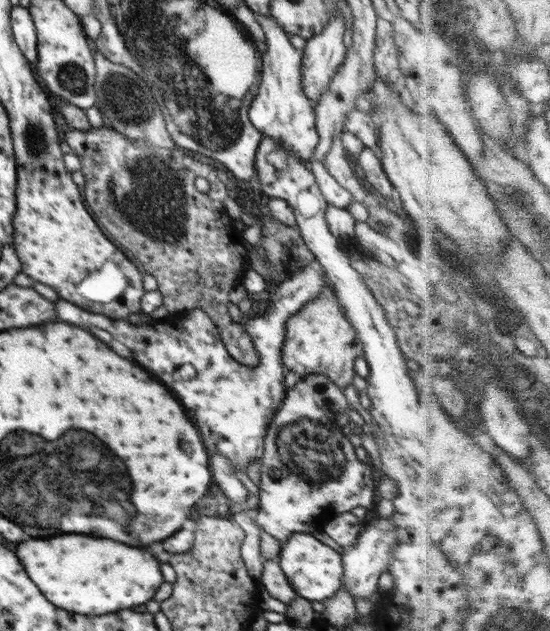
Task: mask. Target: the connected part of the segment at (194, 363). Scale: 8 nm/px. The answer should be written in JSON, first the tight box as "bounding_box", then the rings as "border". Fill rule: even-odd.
{"bounding_box":[57,263,329,472],"border":[[[317,263],[309,264],[291,278],[278,283],[277,289],[270,293],[271,303],[265,309],[264,316],[246,318],[242,326],[258,353],[258,364],[254,366],[243,365],[231,357],[215,323],[209,321],[210,317],[199,308],[171,313],[166,320],[156,321],[154,326],[145,324],[147,327],[133,327],[127,321],[113,321],[105,315],[83,311],[73,303],[57,301],[57,317],[81,327],[105,329],[117,341],[129,347],[131,353],[135,351],[135,361],[155,373],[155,377],[159,377],[177,399],[181,395],[183,407],[193,411],[195,425],[207,451],[224,455],[233,471],[241,468],[246,472],[250,463],[261,460],[267,430],[286,396],[286,370],[282,360],[286,323],[325,286],[329,286],[329,282],[324,271]],[[185,365],[195,369],[195,377],[183,379],[181,383],[173,373]]]}

